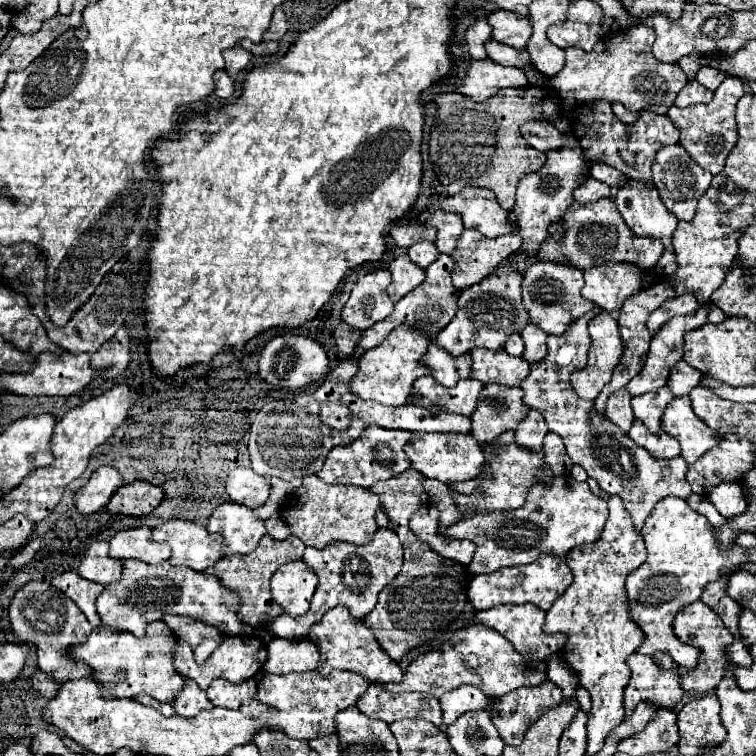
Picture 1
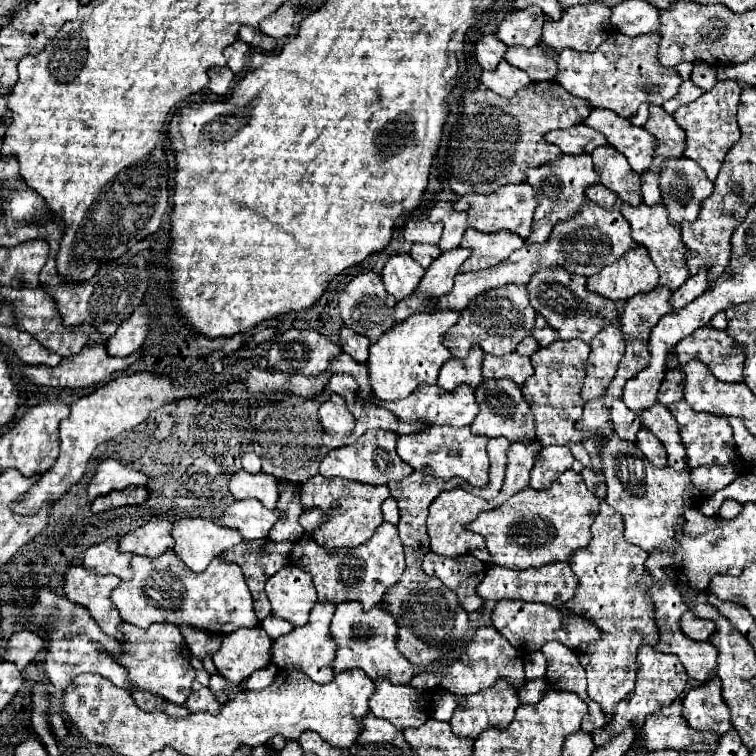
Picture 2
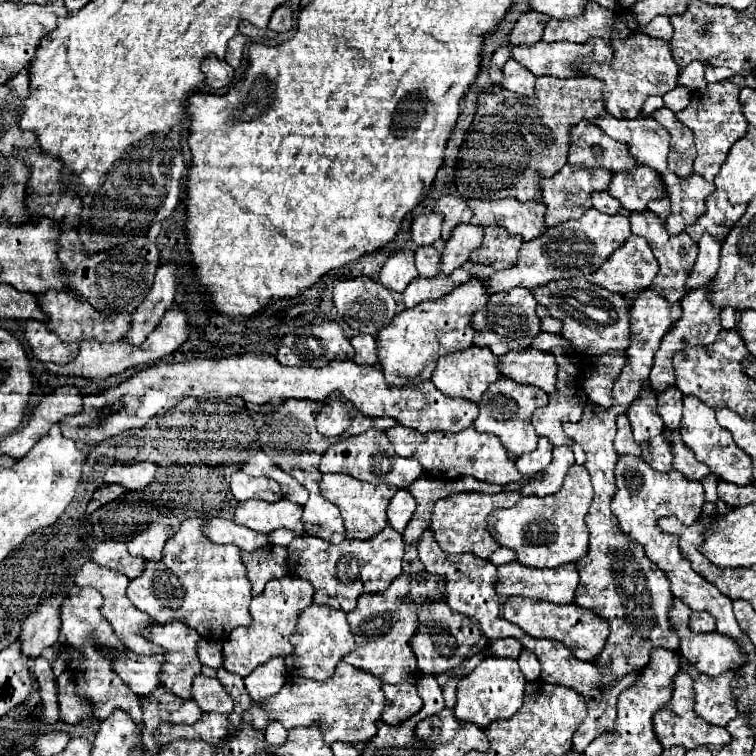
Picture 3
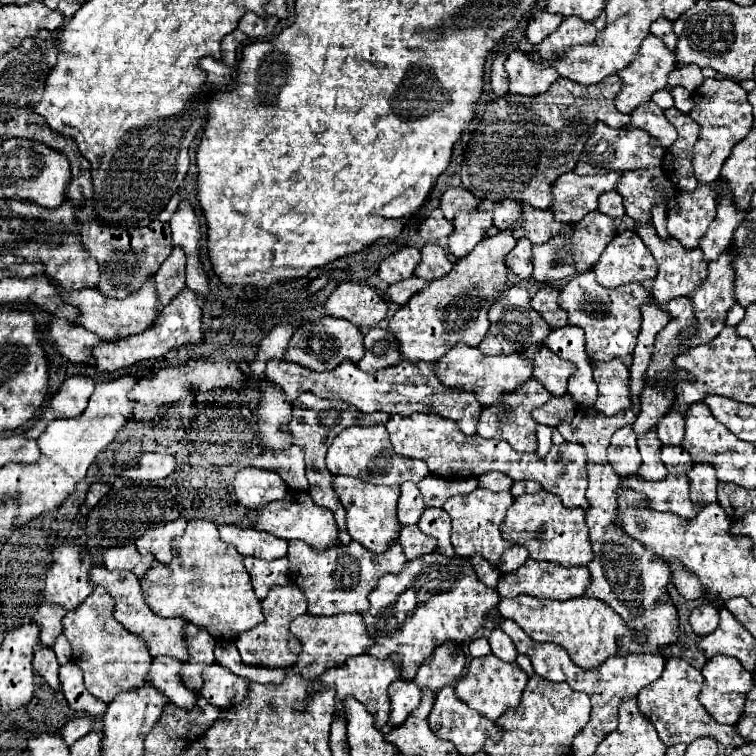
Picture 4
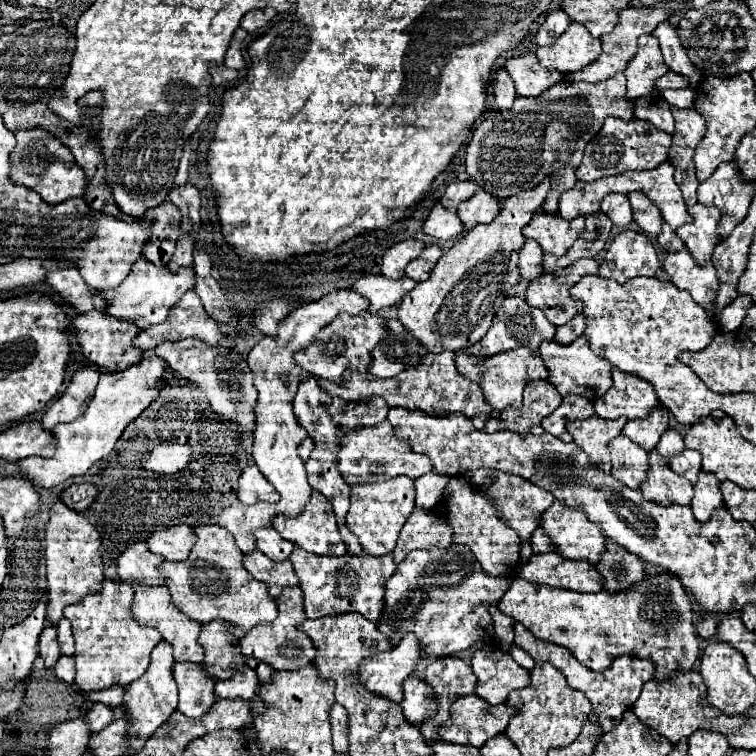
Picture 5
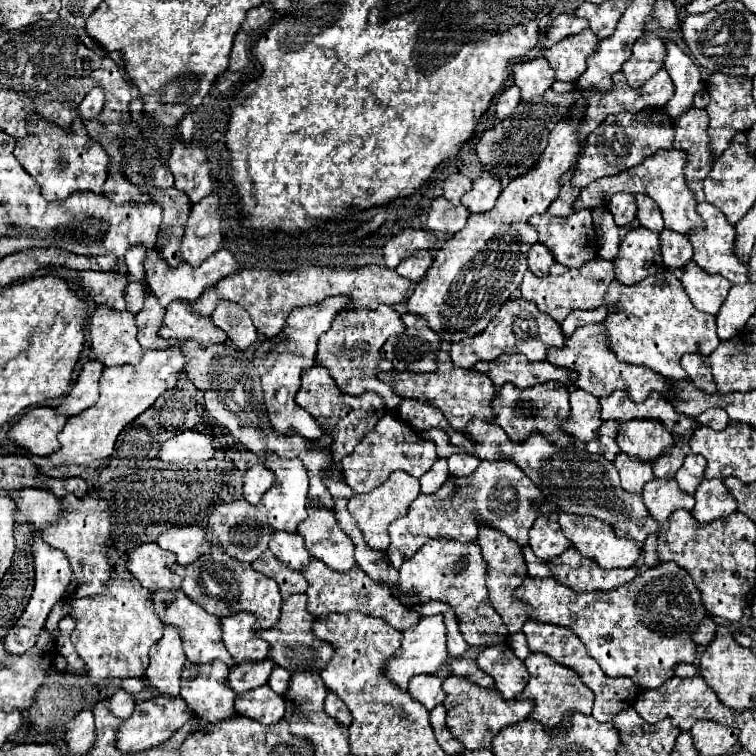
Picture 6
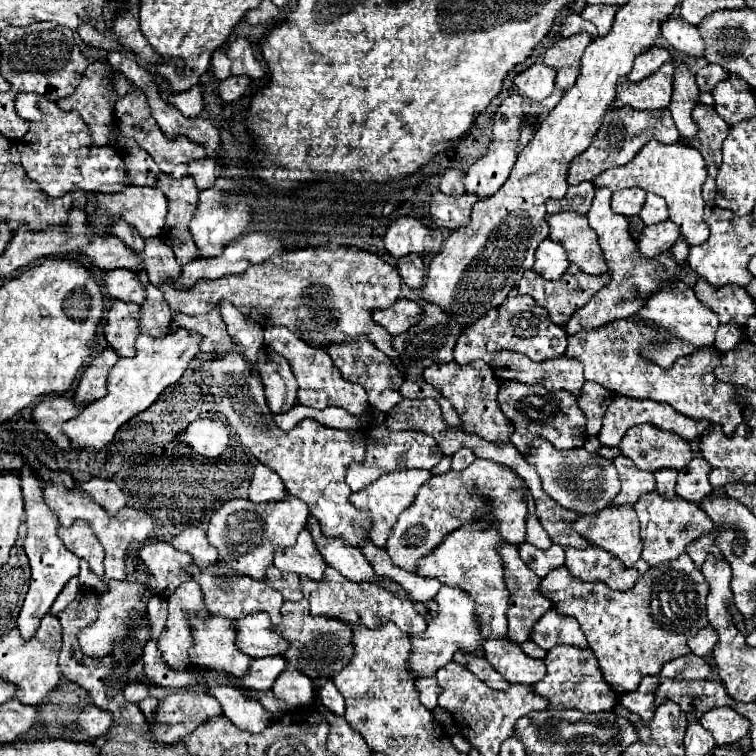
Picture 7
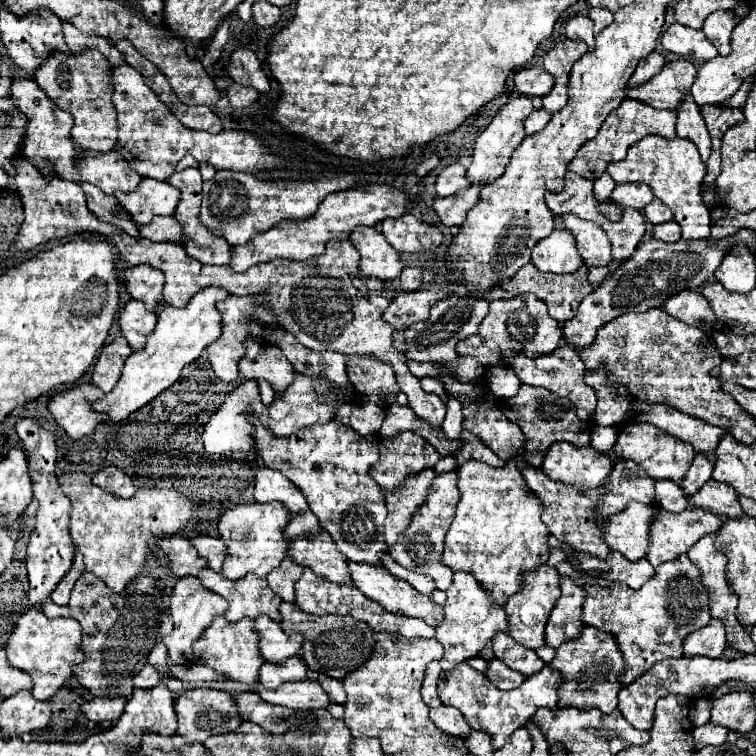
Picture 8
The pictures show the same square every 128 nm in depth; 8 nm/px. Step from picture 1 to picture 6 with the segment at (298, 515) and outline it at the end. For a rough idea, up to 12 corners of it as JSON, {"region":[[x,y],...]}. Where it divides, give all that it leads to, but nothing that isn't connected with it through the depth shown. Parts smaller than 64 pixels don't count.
{"region":[[398,470],[348,512],[366,544],[386,552],[388,526],[420,494],[418,478]]}

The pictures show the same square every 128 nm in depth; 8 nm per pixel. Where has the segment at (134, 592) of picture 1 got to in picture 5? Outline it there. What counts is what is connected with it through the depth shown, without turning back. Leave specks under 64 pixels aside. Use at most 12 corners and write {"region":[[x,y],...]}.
{"region":[[194,526],[164,586],[188,618],[240,630],[278,614],[220,526]]}

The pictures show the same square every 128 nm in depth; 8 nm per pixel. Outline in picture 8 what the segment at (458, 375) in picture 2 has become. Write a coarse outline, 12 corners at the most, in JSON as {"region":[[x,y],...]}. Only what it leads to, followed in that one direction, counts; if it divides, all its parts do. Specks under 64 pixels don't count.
{"region":[[574,346],[548,356],[520,354],[510,368],[522,384],[568,398],[592,420],[596,392],[584,384]]}

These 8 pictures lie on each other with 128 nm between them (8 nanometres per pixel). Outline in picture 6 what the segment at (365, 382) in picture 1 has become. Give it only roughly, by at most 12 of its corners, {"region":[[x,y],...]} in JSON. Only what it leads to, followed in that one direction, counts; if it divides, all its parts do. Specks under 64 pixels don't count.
{"region":[[586,102],[540,162],[442,244],[406,312],[442,342],[480,334],[520,286],[580,154]]}

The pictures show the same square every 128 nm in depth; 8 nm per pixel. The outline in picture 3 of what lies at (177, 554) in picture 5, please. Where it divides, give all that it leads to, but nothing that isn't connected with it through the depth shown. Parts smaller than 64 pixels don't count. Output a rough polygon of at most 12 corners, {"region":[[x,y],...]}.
{"region":[[174,516],[152,522],[126,546],[132,556],[158,562],[180,530]]}

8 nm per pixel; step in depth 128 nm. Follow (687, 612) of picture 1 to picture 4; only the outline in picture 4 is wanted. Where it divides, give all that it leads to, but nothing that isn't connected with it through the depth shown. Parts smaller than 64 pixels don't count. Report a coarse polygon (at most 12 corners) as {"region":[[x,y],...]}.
{"region":[[702,604],[690,612],[690,626],[706,636],[718,626],[718,610]]}

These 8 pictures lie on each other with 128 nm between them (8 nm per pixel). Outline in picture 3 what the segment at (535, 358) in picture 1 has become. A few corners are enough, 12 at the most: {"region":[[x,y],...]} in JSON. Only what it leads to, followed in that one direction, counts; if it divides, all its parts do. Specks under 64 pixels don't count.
{"region":[[544,306],[536,308],[544,332],[560,334],[560,320],[548,316]]}

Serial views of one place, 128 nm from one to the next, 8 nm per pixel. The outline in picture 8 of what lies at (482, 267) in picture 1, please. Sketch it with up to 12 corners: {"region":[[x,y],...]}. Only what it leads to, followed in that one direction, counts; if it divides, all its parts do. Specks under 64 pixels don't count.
{"region":[[558,216],[554,232],[532,250],[532,264],[550,274],[584,264]]}

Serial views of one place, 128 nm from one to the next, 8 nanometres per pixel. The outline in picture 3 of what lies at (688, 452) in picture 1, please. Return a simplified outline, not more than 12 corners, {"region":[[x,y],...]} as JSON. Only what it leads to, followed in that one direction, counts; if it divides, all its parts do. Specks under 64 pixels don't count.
{"region":[[682,398],[684,444],[722,480],[750,484],[752,460],[716,412]]}

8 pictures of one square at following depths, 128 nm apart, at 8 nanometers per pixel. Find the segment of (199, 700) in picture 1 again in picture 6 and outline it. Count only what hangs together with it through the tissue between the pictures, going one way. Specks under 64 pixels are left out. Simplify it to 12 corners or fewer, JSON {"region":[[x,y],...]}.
{"region":[[270,658],[232,666],[228,686],[244,694],[268,682]]}

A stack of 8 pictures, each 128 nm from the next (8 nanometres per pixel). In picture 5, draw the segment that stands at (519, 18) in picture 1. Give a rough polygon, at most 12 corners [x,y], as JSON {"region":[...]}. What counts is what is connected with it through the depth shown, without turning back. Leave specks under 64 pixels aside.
{"region":[[554,10],[536,32],[538,46],[550,46],[572,20]]}

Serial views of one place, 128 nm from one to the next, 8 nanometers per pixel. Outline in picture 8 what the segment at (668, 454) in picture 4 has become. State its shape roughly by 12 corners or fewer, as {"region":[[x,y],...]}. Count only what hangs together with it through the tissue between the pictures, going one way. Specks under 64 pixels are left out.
{"region":[[698,454],[680,484],[686,496],[710,480],[712,462]]}

